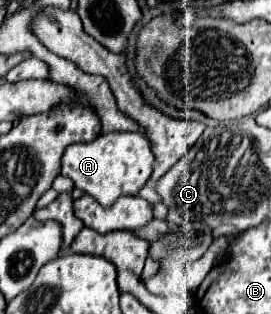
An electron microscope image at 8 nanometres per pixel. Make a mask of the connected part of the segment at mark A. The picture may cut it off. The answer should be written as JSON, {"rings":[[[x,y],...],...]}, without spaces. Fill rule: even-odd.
{"rings":[[[140,132],[100,134],[92,142],[70,144],[62,156],[62,176],[70,178],[76,188],[92,196],[98,204],[110,206],[120,196],[134,196],[152,174],[154,154]]]}

